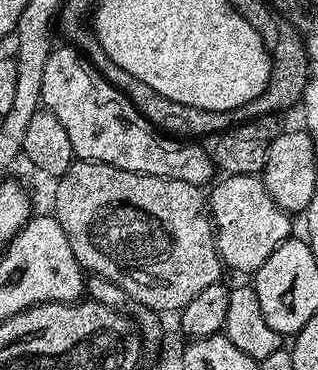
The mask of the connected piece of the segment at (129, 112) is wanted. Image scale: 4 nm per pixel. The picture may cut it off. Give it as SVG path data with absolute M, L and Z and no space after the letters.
M53 46L49 53L43 70L41 104L54 113L62 129L66 129L66 137L70 137L72 153L77 160L114 165L130 173L186 181L199 188L213 182L212 175L217 174L217 169L203 145L196 141L181 142L167 134L159 135L151 127L149 116L141 113L75 47L63 46Z

